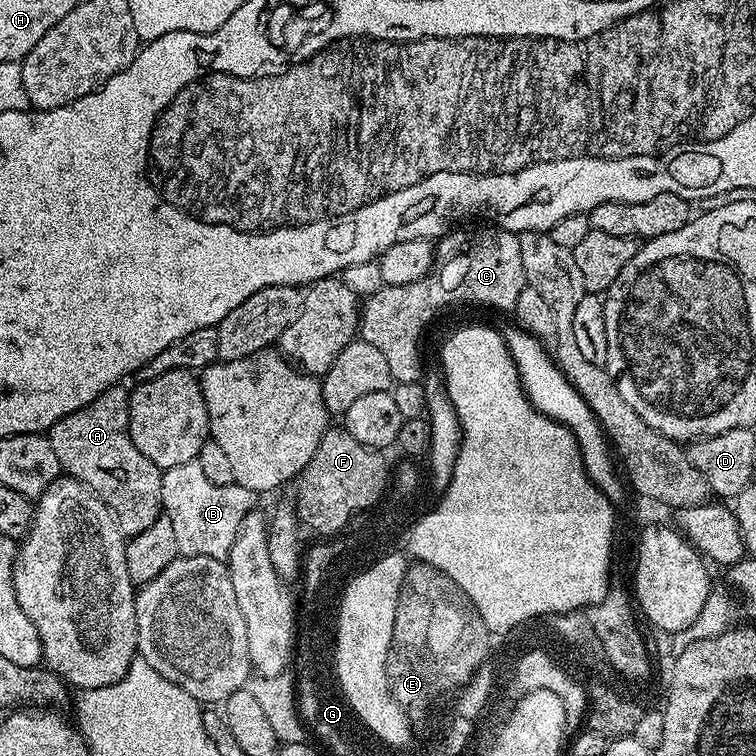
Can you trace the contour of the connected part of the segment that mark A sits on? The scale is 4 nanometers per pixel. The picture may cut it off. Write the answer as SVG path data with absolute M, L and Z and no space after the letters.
M124 386L107 388L105 392L98 394L98 398L94 398L94 402L90 402L86 406L74 410L74 414L66 414L66 418L62 418L53 428L48 429L46 435L50 446L54 446L54 454L58 454L58 462L60 463L61 469L63 469L71 479L78 480L81 484L86 485L87 488L111 510L112 517L116 519L116 524L120 527L120 532L126 538L131 538L142 534L142 530L148 529L148 527L162 515L162 478L164 474L157 464L150 462L150 458L146 458L142 454L142 450L138 450L138 446L134 446L134 442L130 438L130 434L128 433L128 394L129 389L127 387L124 388Z

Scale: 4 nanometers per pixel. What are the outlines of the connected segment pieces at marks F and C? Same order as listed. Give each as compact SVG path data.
M329 427L322 442L318 442L314 458L294 484L294 507L301 525L305 529L313 528L321 537L327 534L328 529L339 532L340 524L348 519L349 513L375 500L376 493L380 492L384 476L390 470L390 464L380 456L383 455L377 449L362 446L362 442L345 432L343 427Z
M499 226L491 227L476 228L473 232L456 232L460 230L445 232L435 241L436 263L427 276L418 282L410 282L406 286L385 284L384 287L363 301L358 325L359 339L370 342L370 346L376 347L385 356L395 383L421 383L426 366L420 361L420 335L423 334L424 327L443 308L448 308L451 304L460 304L465 300L468 304L485 304L488 308L497 308L498 311L508 314L518 302L518 294L522 294L522 290L528 282L526 270L522 270L522 246L519 235L508 232Z

